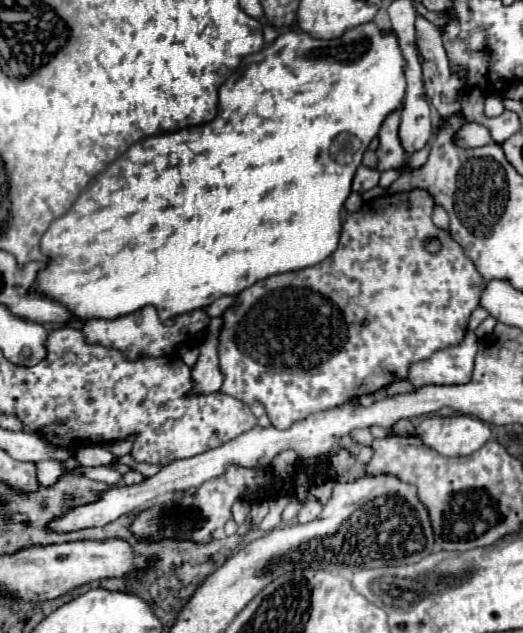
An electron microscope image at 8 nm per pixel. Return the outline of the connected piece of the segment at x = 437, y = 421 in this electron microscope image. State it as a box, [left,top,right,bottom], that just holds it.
[415,415,491,457]

